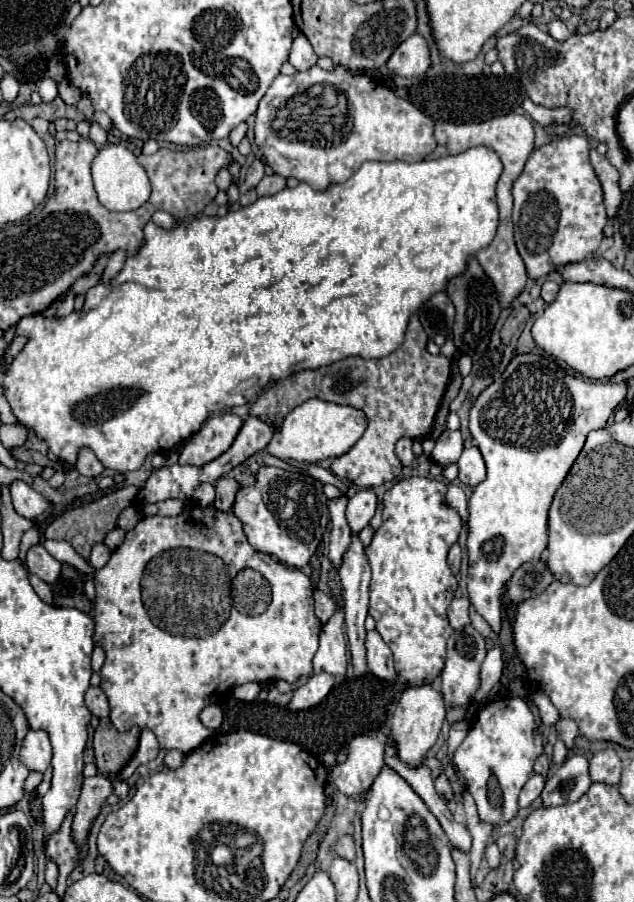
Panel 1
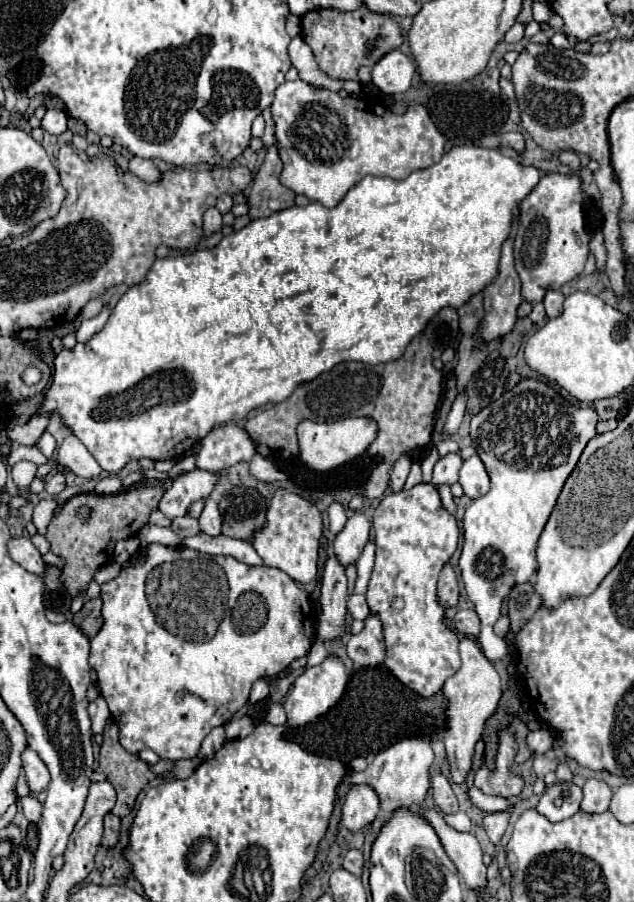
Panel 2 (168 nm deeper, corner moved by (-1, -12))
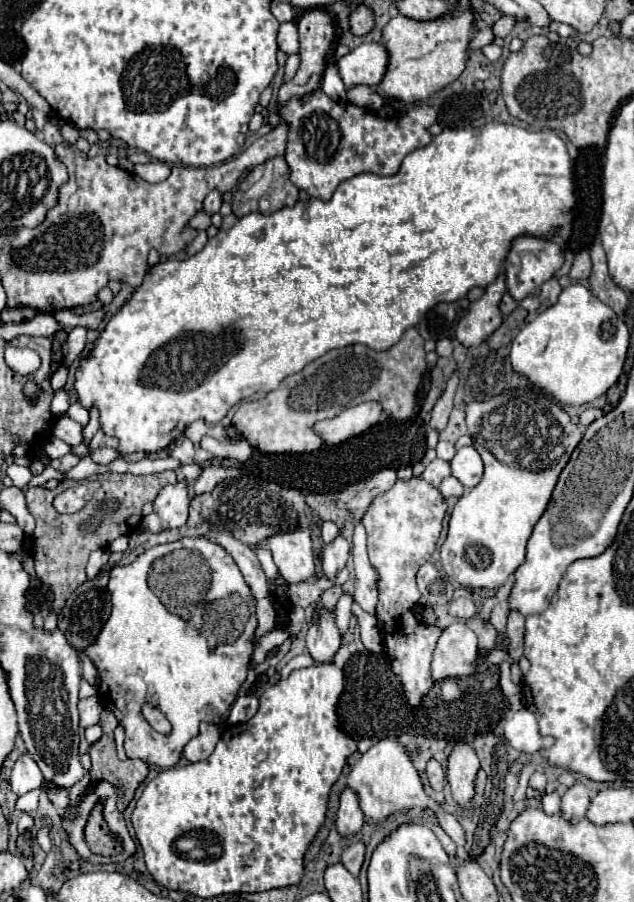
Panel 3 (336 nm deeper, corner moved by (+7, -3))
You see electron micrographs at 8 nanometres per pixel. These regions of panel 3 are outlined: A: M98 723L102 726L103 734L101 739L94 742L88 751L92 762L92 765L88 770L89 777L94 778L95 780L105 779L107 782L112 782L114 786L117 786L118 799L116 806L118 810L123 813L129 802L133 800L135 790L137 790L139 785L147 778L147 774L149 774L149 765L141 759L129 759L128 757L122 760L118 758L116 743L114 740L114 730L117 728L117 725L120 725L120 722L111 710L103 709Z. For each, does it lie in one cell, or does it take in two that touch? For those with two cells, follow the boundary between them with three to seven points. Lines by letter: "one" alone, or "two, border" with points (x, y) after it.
A: one

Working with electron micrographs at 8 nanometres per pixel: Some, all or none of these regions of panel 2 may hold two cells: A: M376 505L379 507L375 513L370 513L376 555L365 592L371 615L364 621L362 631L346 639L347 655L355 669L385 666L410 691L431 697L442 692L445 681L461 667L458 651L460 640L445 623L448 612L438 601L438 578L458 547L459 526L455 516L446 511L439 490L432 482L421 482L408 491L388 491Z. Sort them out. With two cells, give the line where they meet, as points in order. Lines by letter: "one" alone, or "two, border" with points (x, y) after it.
A: two, border (371, 614), (373, 613), (378, 618), (381, 625), (385, 648), (384, 665)

